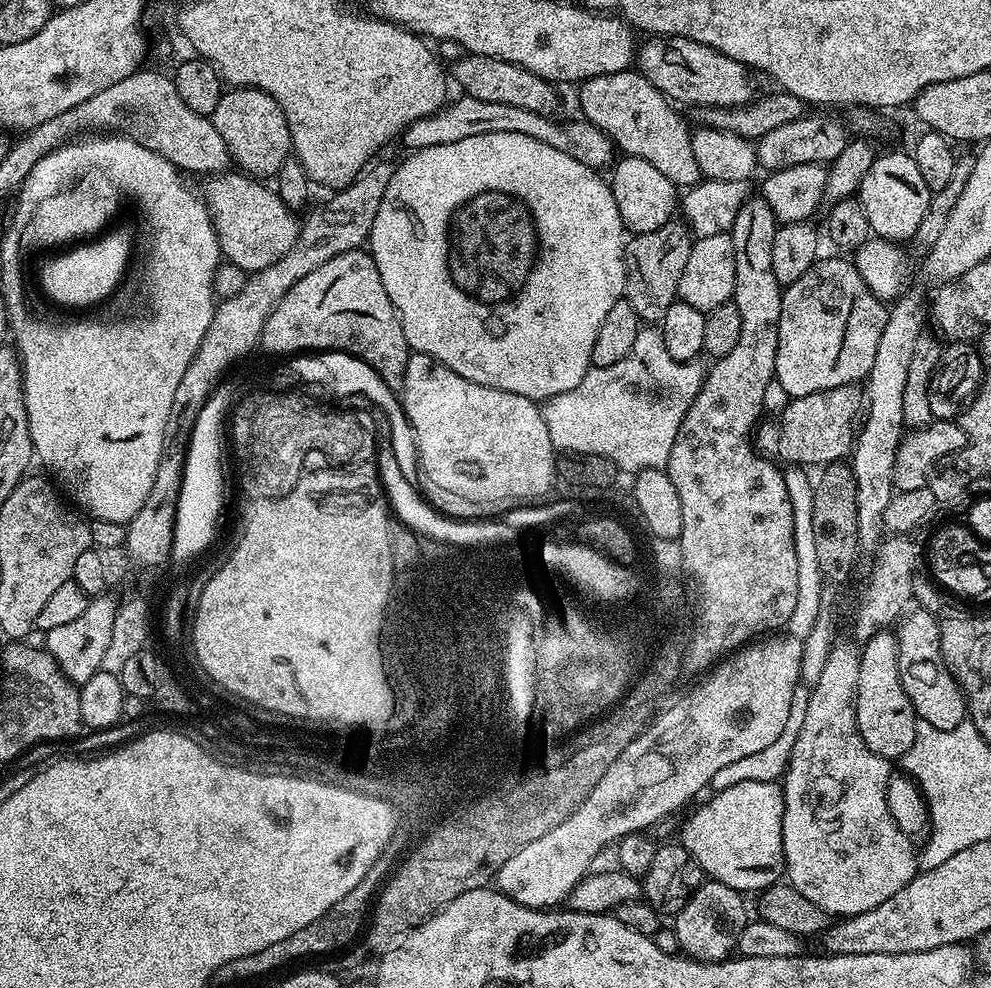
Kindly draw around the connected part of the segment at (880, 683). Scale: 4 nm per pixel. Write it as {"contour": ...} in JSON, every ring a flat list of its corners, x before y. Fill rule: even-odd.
{"contour":[[881,630,863,641,860,648,860,665,858,666,858,690,856,691,856,721,858,730,874,750,884,760,896,762,910,750,914,743,916,711,906,698,902,678,898,670,898,636,895,631]]}

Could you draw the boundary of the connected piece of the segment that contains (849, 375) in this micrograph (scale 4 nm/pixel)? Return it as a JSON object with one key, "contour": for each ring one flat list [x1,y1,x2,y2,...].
{"contour":[[832,256,829,260,817,259,815,264,798,278,798,282,787,285,780,297,780,321,778,322,778,350,776,351,775,383,786,390,790,398,818,394,822,390,834,390,847,384,859,385,867,381,874,366,874,354,882,330,886,330,889,309,866,286,862,274,851,259,839,260]]}

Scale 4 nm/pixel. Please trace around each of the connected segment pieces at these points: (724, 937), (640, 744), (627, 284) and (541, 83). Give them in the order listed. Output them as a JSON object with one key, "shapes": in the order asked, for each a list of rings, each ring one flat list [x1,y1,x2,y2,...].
{"shapes":[[[711,878,705,879,697,892,692,893,675,913,674,929,680,943,679,951,694,960,718,962,727,960,736,952,736,943,742,930,750,922,744,909,745,897,730,886]],[[774,632,721,659,701,684,694,685,681,700,674,701,661,716,657,715,640,736,634,738,634,742,625,743,619,749,618,758,606,770,602,782,594,786,592,793,568,819,542,834,542,838,534,838,534,842,522,846,514,858,496,871,495,887,527,908,552,910,563,905,574,886,589,875,596,855,607,844,615,845,631,832,651,829,652,820,648,815,656,816,667,808,680,808,690,803,704,787,707,789,711,785,718,770,772,745,778,734,782,734,786,718,790,718,790,702,794,698,796,685,802,680,800,667,804,664,804,645,805,641,792,633]],[[670,222,657,232,635,234,627,241,624,250,624,296,634,306,641,321,663,321,666,310,678,299,678,282,682,282,682,270,686,270,686,258,694,237,687,223]],[[465,54,451,65,450,76,456,79,459,91,470,98,482,98,482,102,506,102,506,106,522,106,522,110,534,110,534,114,551,117,556,108,556,92,549,81,526,70,520,64,511,64,493,56]]]}

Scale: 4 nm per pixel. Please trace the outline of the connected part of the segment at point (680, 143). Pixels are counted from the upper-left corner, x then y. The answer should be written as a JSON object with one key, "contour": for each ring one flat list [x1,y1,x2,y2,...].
{"contour":[[631,68,592,76,579,88,583,117,603,130,623,155,650,162,678,188,689,188,700,182,702,177,694,157,691,127,688,128,668,97,638,70]]}

